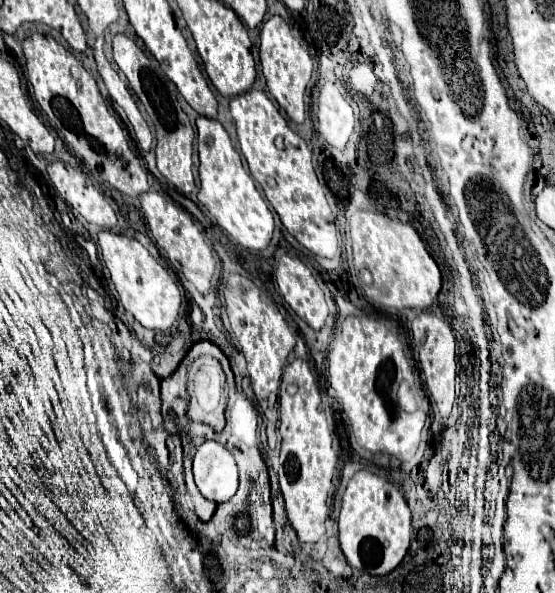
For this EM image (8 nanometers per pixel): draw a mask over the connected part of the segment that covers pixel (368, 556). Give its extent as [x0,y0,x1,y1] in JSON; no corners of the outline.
[339,469,411,575]

